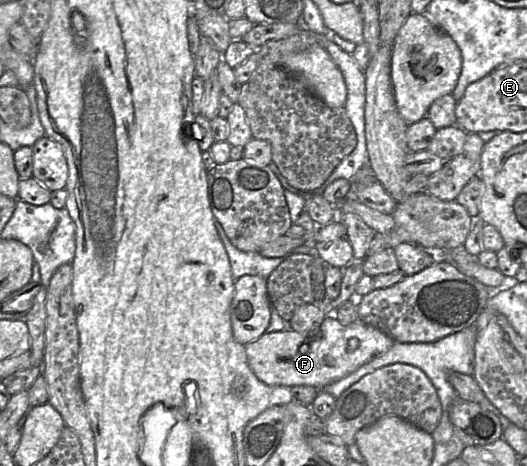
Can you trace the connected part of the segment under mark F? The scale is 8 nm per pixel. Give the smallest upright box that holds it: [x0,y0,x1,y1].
[245,314,394,389]

